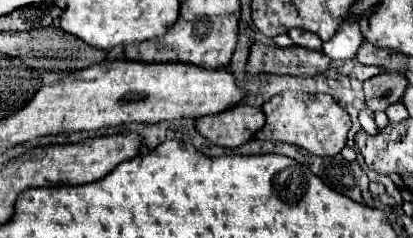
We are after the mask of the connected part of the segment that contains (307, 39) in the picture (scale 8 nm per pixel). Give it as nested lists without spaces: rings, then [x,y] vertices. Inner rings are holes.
[[[291,28],[287,32],[291,36],[291,40],[303,48],[309,48],[309,50],[321,50],[321,38],[317,34],[311,34],[307,30],[301,30],[301,28]]]

